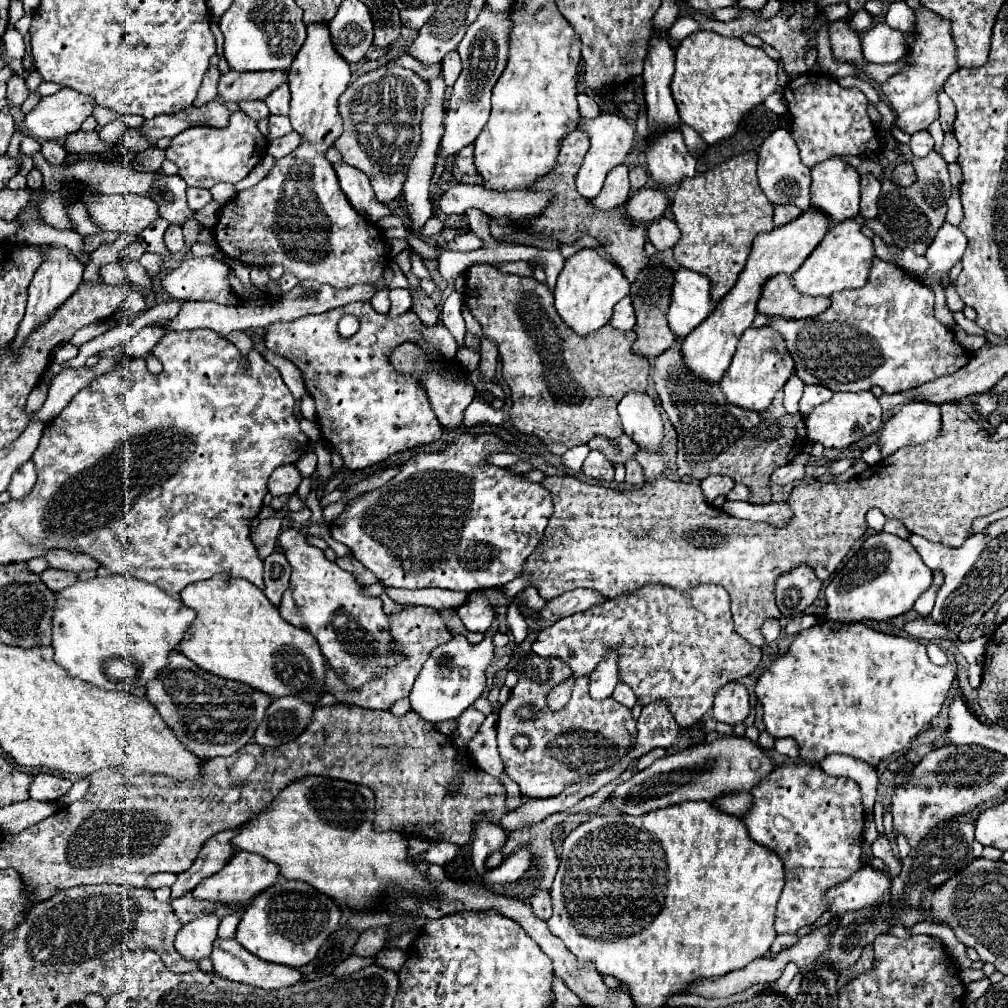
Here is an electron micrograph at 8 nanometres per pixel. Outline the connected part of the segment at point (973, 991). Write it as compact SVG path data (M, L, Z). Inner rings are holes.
M982 978L982 980L978 980L978 982L970 982L970 984L966 986L966 996L968 996L970 1000L978 1000L978 998L988 990L988 986L990 986L990 980L988 980L988 978Z

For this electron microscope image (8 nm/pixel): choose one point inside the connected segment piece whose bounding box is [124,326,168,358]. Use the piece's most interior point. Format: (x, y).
(141, 345)

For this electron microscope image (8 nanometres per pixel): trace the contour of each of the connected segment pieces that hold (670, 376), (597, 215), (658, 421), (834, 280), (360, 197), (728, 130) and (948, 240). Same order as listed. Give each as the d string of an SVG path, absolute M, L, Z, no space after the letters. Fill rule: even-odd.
M678 344L668 348L662 356L656 358L656 364L650 370L658 398L678 434L678 476L704 480L710 474L724 474L734 482L750 486L750 490L754 492L754 500L750 502L770 502L770 474L778 466L792 462L794 456L800 454L802 444L806 446L808 442L804 419L800 413L789 414L786 411L782 391L776 394L763 412L742 410L728 404L720 388L714 388L712 384L698 384L698 380L690 380L690 376L682 372L682 354L678 352L678 348ZM788 428L796 430L796 438L792 442L780 444L778 438Z
M576 128L574 132L570 132L562 146L560 146L560 154L558 154L558 162L554 166L552 172L548 172L546 176L538 178L528 190L532 192L538 192L538 190L548 190L552 192L554 196L550 198L548 206L544 208L544 212L540 216L534 216L534 218L526 218L526 220L520 220L522 226L532 234L532 236L548 236L548 238L554 238L554 240L560 240L560 242L574 242L578 240L580 236L590 235L594 238L598 238L602 242L602 246L612 254L614 262L622 268L624 276L634 282L634 278L638 276L638 272L648 266L648 260L644 256L644 242L646 242L646 224L638 224L638 222L632 222L628 216L626 216L626 202L612 208L612 210L600 210L592 204L592 200L584 198L578 194L578 188L576 188L576 172L578 168L582 166L582 160L586 156L590 148L590 136Z
M628 392L618 404L618 414L624 432L644 450L658 452L664 438L662 418L656 410L654 398L646 392Z
M856 220L836 222L830 226L828 236L804 260L804 264L792 272L792 284L798 292L810 296L830 296L846 288L862 288L868 280L868 270L874 256L872 240L860 232L860 224Z
M346 162L334 164L334 170L340 180L342 192L346 194L350 204L358 210L358 214L366 216L366 220L370 220L370 222L376 222L380 216L390 215L386 204L378 204L378 200L374 200L374 192L370 188L368 176L362 170L358 170Z
M710 30L692 32L676 48L676 72L672 78L672 96L678 106L680 124L694 128L706 144L714 144L736 132L740 118L756 104L764 102L768 94L778 90L778 62L764 54L762 48L748 46L742 38L724 38Z
M946 222L926 250L926 260L930 264L930 268L924 272L926 280L930 284L940 284L940 276L961 261L966 246L968 246L968 240L964 232Z

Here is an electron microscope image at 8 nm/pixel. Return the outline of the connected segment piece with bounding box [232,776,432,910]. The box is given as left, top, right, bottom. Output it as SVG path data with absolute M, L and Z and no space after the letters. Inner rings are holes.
M304 776L290 782L258 816L242 824L232 838L232 846L262 854L280 868L280 874L286 880L308 882L350 908L372 910L382 898L384 884L402 884L404 892L416 892L422 898L430 896L432 890L426 882L426 874L418 872L416 864L408 860L408 844L404 836L398 832L374 832L372 820L374 794L370 788L324 776Z

